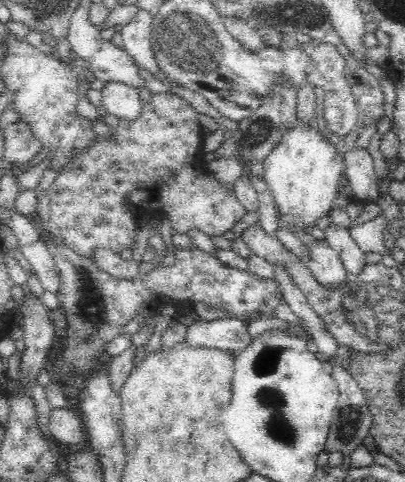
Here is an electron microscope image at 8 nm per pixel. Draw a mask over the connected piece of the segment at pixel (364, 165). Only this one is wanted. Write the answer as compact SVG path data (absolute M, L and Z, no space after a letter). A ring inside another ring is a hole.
M354 149L346 153L344 165L344 171L349 176L349 183L352 183L352 191L357 201L375 204L379 188L371 155L366 149Z

